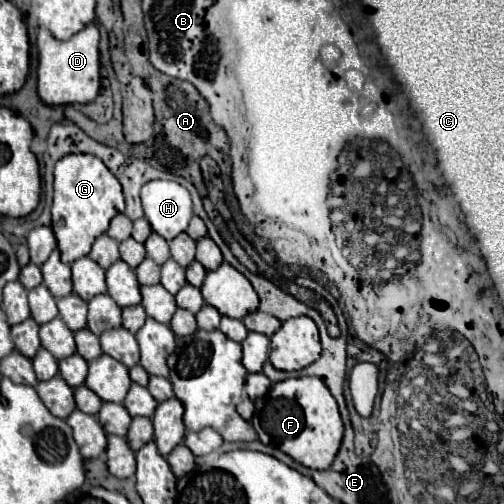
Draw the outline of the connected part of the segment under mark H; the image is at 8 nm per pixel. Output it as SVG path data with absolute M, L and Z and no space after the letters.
M150 180L142 188L142 208L152 230L164 240L176 238L192 218L190 192L178 182Z

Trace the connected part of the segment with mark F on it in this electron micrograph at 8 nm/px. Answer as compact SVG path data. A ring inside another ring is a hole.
M298 376L274 382L252 422L260 442L280 448L284 454L312 470L330 468L344 432L336 400L328 392L326 384L316 380L316 376Z

